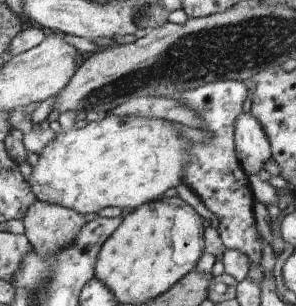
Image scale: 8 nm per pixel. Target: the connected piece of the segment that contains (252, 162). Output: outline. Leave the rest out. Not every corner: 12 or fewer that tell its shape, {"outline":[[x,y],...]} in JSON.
{"outline":[[245,106],[235,118],[236,158],[257,175],[271,146],[255,115]]}

